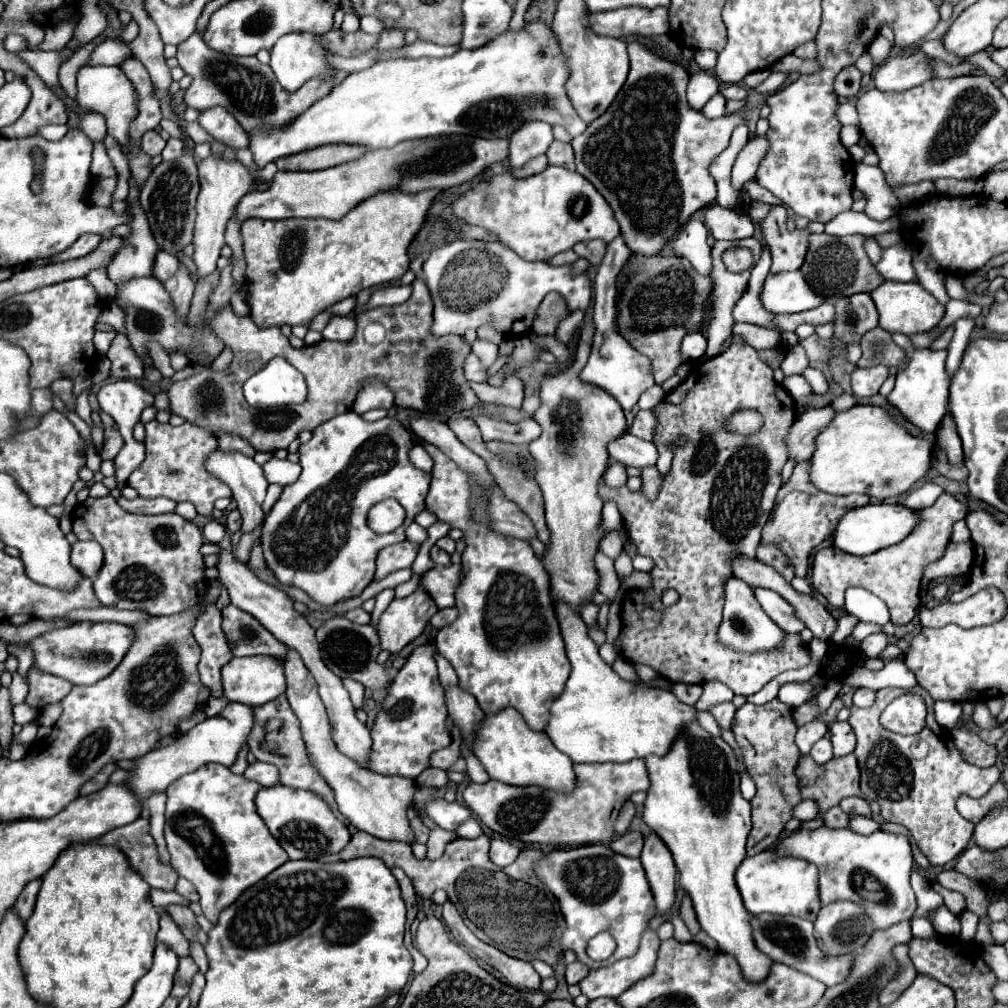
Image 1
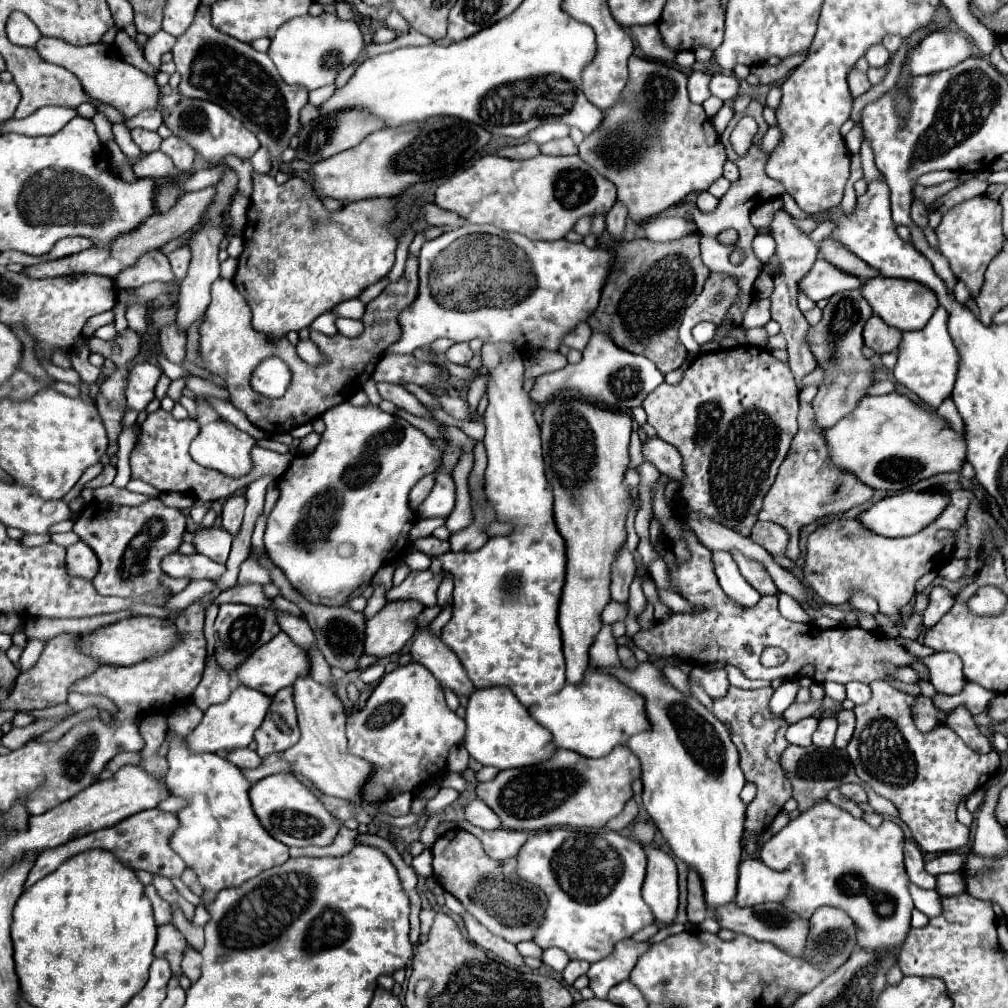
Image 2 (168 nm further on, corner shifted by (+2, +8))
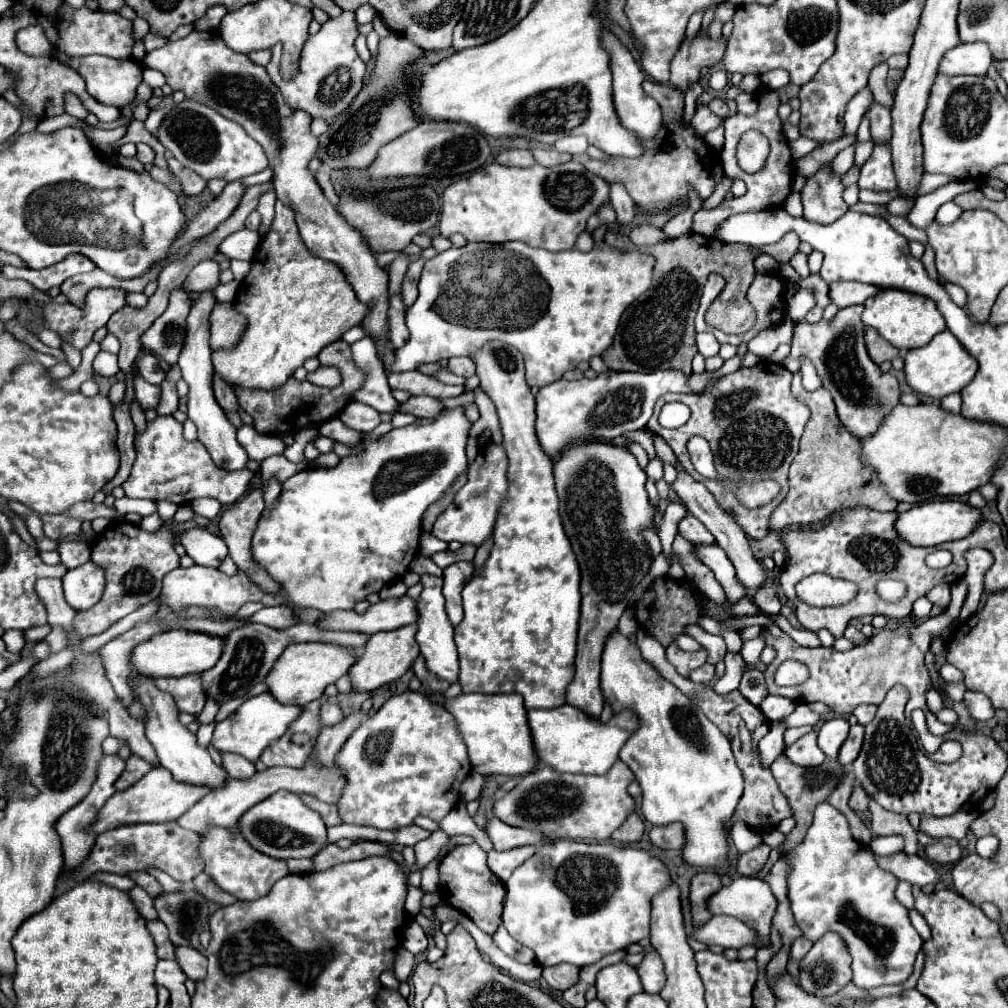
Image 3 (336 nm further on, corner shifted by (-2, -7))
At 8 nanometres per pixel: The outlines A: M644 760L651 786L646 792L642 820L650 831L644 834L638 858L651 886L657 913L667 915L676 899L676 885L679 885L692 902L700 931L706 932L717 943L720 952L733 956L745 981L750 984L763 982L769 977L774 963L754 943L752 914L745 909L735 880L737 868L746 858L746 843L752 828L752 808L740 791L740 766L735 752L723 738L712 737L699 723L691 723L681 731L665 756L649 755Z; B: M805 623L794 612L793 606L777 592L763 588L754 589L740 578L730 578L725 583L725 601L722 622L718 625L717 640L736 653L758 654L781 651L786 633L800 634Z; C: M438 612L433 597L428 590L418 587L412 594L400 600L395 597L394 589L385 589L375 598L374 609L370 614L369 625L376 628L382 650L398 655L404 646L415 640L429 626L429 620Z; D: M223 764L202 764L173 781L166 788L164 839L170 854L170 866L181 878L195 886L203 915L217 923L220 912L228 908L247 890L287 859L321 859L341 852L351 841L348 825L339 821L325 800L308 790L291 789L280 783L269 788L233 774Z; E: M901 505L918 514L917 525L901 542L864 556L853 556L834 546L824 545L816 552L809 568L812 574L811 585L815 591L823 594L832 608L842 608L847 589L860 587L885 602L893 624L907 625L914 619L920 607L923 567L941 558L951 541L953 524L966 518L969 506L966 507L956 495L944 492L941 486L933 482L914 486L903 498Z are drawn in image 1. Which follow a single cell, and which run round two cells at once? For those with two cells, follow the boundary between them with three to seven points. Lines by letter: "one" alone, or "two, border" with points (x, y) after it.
A: two, border (650, 831), (652, 830), (656, 834), (670, 852), (677, 872), (677, 884)
B: two, border (754, 589), (754, 595), (760, 607), (786, 632)
C: two, border (394, 596), (378, 618), (376, 627)
D: two, border (261, 787), (255, 796), (255, 809), (272, 837), (288, 858)
E: two, border (943, 490), (932, 504), (916, 511)

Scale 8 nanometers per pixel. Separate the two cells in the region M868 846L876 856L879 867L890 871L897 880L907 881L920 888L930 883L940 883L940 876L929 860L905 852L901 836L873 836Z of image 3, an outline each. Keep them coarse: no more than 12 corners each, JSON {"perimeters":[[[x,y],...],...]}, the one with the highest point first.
{"perimeters":[[[873,836],[869,849],[875,856],[904,851],[901,836]],[[899,851],[876,856],[884,871],[912,886],[938,885],[929,860]]]}

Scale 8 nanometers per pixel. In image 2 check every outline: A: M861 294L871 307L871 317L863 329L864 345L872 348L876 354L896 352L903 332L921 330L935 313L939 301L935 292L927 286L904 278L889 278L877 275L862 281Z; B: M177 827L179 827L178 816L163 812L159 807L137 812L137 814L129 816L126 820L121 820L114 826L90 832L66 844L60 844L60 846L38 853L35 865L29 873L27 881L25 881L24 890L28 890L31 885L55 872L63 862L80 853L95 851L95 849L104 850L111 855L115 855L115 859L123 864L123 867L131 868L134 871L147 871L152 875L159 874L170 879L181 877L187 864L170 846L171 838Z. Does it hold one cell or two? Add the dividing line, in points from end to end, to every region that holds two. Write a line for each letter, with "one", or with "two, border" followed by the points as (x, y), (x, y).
A: two, border (874, 314), (888, 325), (901, 333)
B: one

